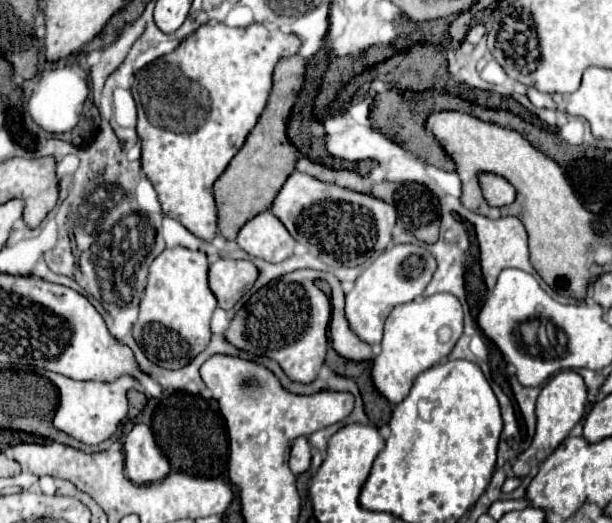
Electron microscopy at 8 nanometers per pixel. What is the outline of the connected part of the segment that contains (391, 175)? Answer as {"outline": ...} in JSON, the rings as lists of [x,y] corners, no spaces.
{"outline":[[[362,99],[358,105],[350,107],[346,113],[330,117],[322,123],[324,133],[326,133],[326,137],[324,137],[326,151],[332,157],[338,157],[338,159],[374,159],[380,167],[386,169],[386,179],[384,181],[396,181],[396,179],[418,181],[418,175],[424,171],[426,163],[422,163],[416,155],[408,153],[406,149],[392,143],[382,133],[378,133],[370,127],[370,119],[368,119],[370,103],[372,103],[372,99]]]}

